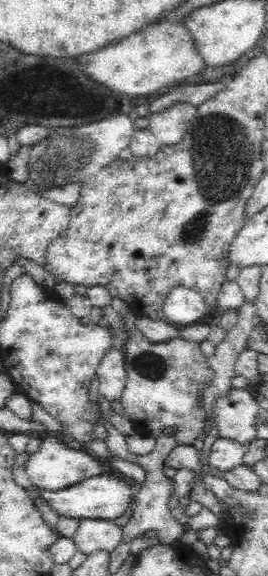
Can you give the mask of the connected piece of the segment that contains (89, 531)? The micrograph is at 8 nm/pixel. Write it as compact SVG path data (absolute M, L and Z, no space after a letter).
M87 518L79 520L71 540L78 551L86 555L99 549L112 552L122 540L122 533L123 530L111 520Z

